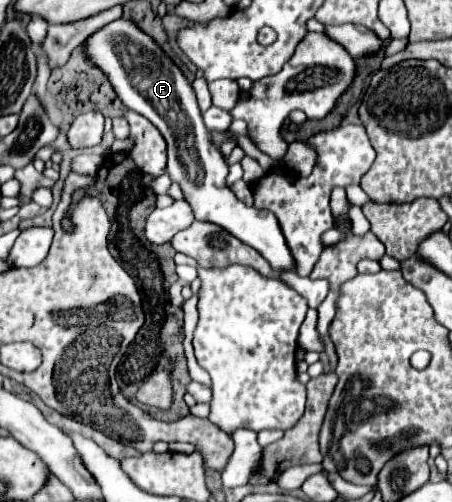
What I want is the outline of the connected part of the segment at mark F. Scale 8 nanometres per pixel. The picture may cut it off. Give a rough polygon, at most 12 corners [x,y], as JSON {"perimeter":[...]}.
{"perimeter":[[128,19],[88,39],[122,103],[168,143],[196,219],[296,271],[276,215],[244,205],[190,81]]}

